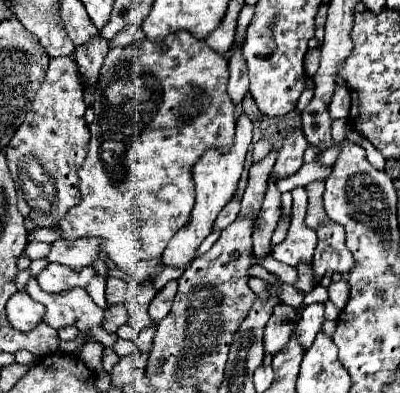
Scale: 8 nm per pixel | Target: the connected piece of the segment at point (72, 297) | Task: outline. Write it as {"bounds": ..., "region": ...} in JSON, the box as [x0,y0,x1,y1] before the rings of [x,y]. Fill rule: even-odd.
{"bounds":[25,277,119,347],"region":[[[29,277],[27,285],[25,285],[25,291],[27,295],[31,295],[37,303],[45,305],[45,315],[43,315],[43,321],[55,329],[61,329],[61,327],[67,327],[67,325],[73,325],[77,327],[79,331],[87,331],[91,335],[91,339],[95,339],[97,343],[101,343],[103,347],[113,347],[113,343],[119,339],[115,333],[107,333],[103,331],[101,323],[103,323],[103,309],[101,307],[95,307],[95,303],[91,301],[91,297],[87,295],[87,291],[83,289],[71,289],[71,291],[63,291],[63,293],[45,293],[39,285],[37,285],[37,279],[35,277]]]}

